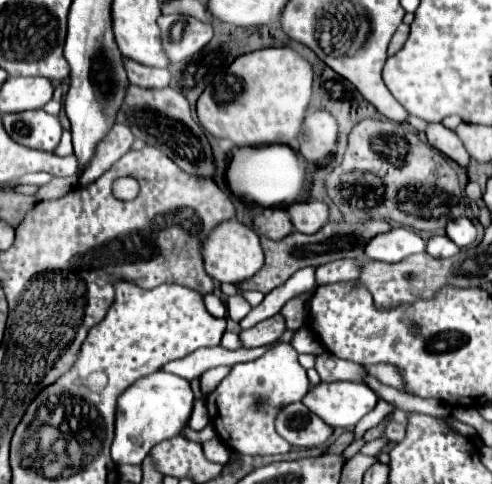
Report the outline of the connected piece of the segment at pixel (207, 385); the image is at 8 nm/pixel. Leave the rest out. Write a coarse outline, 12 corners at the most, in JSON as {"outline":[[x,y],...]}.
{"outline":[[208,369],[200,377],[206,397],[228,375],[230,369]]}

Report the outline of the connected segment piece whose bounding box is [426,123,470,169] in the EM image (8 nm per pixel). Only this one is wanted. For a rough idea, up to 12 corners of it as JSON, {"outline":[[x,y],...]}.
{"outline":[[430,123],[428,143],[468,169],[470,155],[460,137],[442,123]]}

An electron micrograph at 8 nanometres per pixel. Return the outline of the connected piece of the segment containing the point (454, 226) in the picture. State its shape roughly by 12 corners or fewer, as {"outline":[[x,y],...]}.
{"outline":[[468,217],[448,223],[448,235],[458,247],[476,239],[476,227]]}

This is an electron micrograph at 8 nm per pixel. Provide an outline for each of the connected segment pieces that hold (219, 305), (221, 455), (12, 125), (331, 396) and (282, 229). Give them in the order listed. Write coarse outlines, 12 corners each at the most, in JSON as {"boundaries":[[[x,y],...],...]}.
{"boundaries":[[[206,295],[206,309],[214,317],[224,317],[226,307],[216,295]],[[218,437],[202,443],[204,455],[226,465],[230,449]],[[44,109],[2,115],[20,145],[54,151],[62,125]],[[318,383],[302,403],[352,429],[378,403],[362,383]],[[282,207],[256,215],[252,227],[268,239],[284,239],[292,223]]]}

